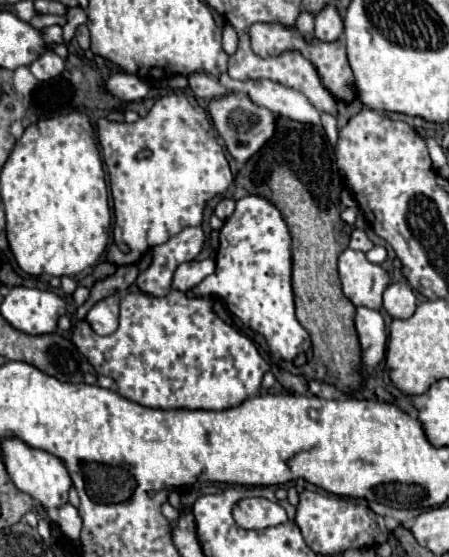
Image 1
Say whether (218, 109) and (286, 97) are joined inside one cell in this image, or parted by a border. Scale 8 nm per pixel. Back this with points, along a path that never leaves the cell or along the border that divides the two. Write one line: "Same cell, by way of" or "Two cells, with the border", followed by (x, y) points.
Two cells, with the border (229, 93), (246, 94), (254, 104), (271, 110), (275, 115)

